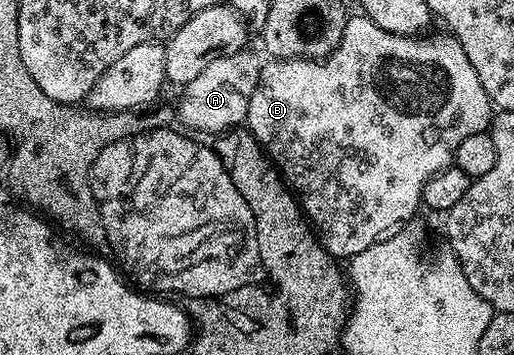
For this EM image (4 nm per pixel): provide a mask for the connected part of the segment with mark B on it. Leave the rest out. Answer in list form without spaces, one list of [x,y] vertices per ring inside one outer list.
[[[366,16],[348,17],[341,44],[326,58],[277,58],[262,63],[259,72],[259,83],[249,100],[246,129],[259,141],[267,151],[268,158],[275,164],[284,182],[293,191],[308,223],[313,227],[319,243],[331,253],[336,260],[349,260],[374,242],[388,237],[396,228],[412,221],[416,217],[415,209],[420,209],[423,189],[433,175],[446,170],[455,161],[457,147],[461,140],[468,136],[484,133],[490,127],[493,117],[491,98],[481,88],[481,80],[477,80],[477,72],[473,72],[473,64],[469,64],[469,56],[465,56],[465,48],[450,33],[428,36],[412,36],[410,34],[394,34],[385,32],[385,28],[377,28],[373,20]]]

